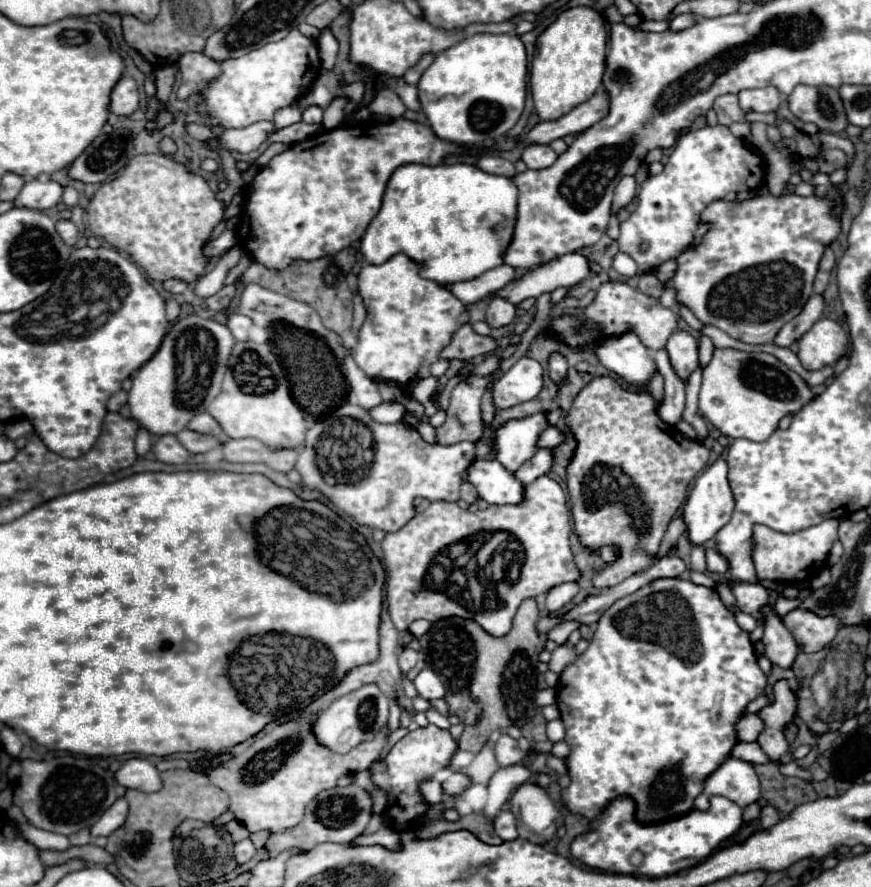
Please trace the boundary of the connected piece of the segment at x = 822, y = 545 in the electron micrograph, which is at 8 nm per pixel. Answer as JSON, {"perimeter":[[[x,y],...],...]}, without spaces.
{"perimeter":[[[825,519],[823,523],[795,531],[795,533],[779,533],[765,525],[753,527],[753,565],[757,571],[757,579],[769,581],[809,581],[813,579],[827,563],[829,549],[837,539],[837,519]]]}

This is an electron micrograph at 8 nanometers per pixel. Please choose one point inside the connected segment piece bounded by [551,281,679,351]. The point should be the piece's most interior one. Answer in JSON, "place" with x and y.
{"place":[617,308]}

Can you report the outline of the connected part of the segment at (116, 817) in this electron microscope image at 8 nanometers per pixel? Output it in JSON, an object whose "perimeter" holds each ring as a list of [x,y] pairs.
{"perimeter":[[[121,797],[117,799],[103,815],[101,819],[91,827],[91,835],[93,837],[107,837],[111,835],[115,829],[119,829],[127,819],[127,801]]]}

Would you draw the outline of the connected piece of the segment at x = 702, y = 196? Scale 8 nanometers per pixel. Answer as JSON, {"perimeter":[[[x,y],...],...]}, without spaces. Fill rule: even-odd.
{"perimeter":[[[715,125],[715,127],[703,127],[697,131],[681,133],[675,147],[673,147],[673,153],[669,155],[669,161],[667,161],[663,173],[655,175],[655,177],[647,177],[645,183],[641,185],[637,207],[631,211],[631,217],[625,223],[621,223],[621,235],[617,239],[619,249],[635,259],[641,273],[647,273],[647,269],[659,267],[661,263],[675,259],[681,249],[691,245],[695,231],[697,231],[697,225],[699,225],[699,213],[711,201],[723,199],[729,191],[741,193],[741,191],[755,189],[763,183],[763,177],[765,177],[765,167],[763,167],[763,159],[761,159],[759,151],[749,147],[749,145],[745,147],[741,139],[731,135],[729,127]],[[641,241],[649,243],[649,251],[645,251],[645,253],[639,251]]]}

